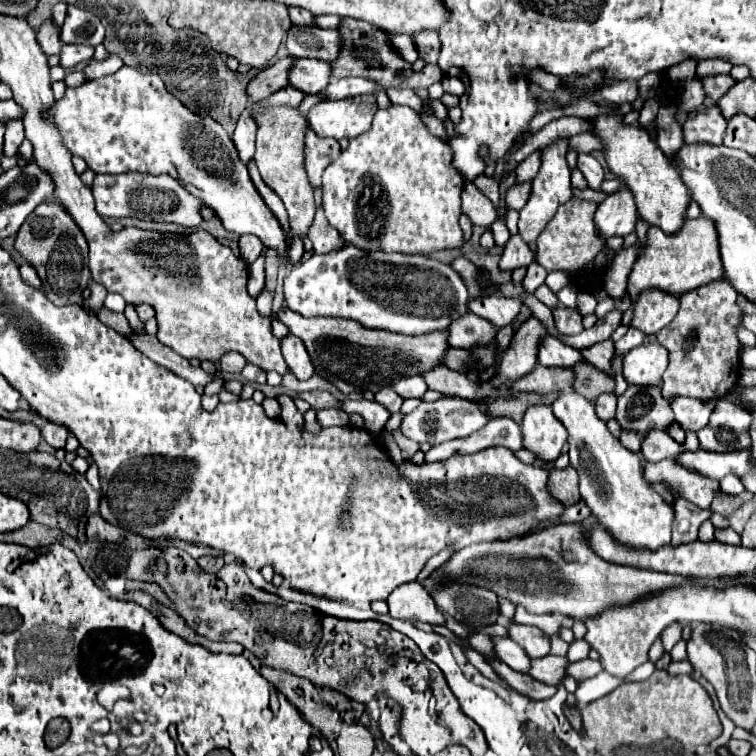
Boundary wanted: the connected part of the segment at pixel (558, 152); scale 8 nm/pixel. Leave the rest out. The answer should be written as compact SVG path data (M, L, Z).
M557 140L553 146L543 148L543 164L541 164L539 174L533 178L531 198L525 204L525 208L519 212L519 236L527 244L537 242L539 234L545 230L549 220L555 216L557 208L561 204L569 202L573 196L573 192L571 192L571 170L565 162L565 154L567 154L567 140Z

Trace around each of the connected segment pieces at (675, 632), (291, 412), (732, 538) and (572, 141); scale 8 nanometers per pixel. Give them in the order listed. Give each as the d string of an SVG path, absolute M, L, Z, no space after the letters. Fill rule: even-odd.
M679 622L669 624L669 626L661 632L661 640L663 640L665 652L671 652L671 648L677 644L679 638L681 638L681 624L679 624Z
M279 395L277 397L281 405L280 419L291 431L302 430L304 426L303 414L301 414L295 406L293 399L287 395Z
M731 528L724 530L715 530L716 540L720 542L731 544L731 545L741 545L741 537Z
M583 132L583 134L577 134L577 136L571 136L569 138L569 150L577 150L577 152L593 152L593 150L599 150L601 144L597 138L591 136L591 132Z

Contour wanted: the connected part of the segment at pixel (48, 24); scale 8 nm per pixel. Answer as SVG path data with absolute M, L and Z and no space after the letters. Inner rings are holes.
M45 20L39 28L39 34L37 34L37 42L41 44L43 52L49 56L49 54L59 54L61 50L61 36L59 36L59 28L53 20Z

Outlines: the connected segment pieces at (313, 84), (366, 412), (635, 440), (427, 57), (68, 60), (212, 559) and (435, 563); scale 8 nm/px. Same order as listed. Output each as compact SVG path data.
M295 58L289 70L289 84L305 94L317 94L329 84L329 64L313 58Z
M345 400L343 410L347 414L353 414L353 412L361 414L365 418L365 430L371 432L373 436L379 436L381 428L385 426L385 422L391 416L391 412L383 404L369 402L369 400L359 400L359 402L357 400Z
M621 430L621 444L625 444L625 448L629 448L631 452L639 452L641 450L641 442L647 434L645 432L633 432L633 430Z
M419 32L417 36L413 36L415 46L419 56L427 62L427 64L437 64L439 60L439 52L441 52L441 42L439 42L439 34L437 32Z
M63 44L61 50L61 66L69 68L75 66L79 62L85 62L93 56L93 46L85 46L85 44Z
M201 556L201 558L197 558L197 562L205 572L217 572L223 566L221 556Z
M446 546L441 552L433 556L427 564L424 566L423 570L420 572L417 580L419 583L424 582L425 578L431 574L434 570L441 567L449 558L455 553L453 546Z

